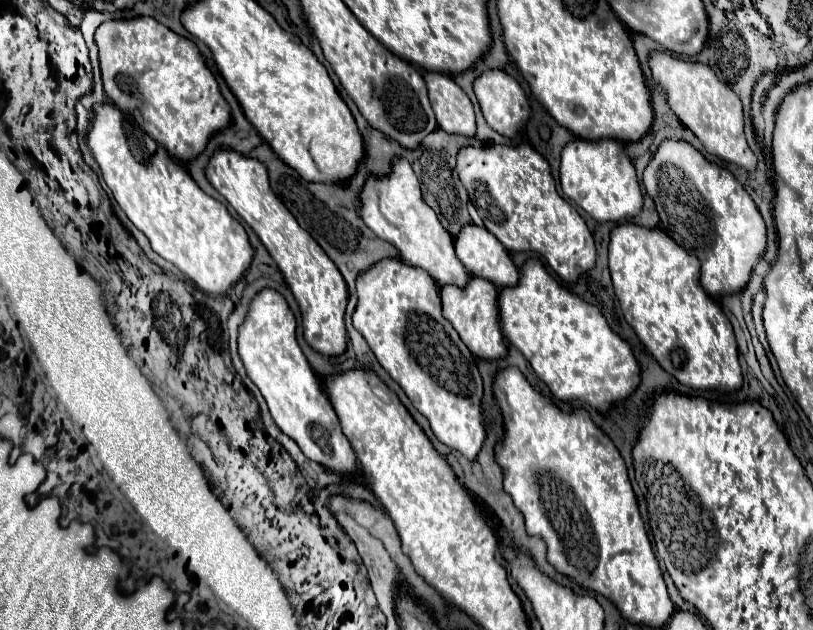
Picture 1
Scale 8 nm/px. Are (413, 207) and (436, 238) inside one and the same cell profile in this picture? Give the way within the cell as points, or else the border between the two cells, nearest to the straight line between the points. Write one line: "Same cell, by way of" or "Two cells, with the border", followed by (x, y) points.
Same cell, by way of (429, 220)

